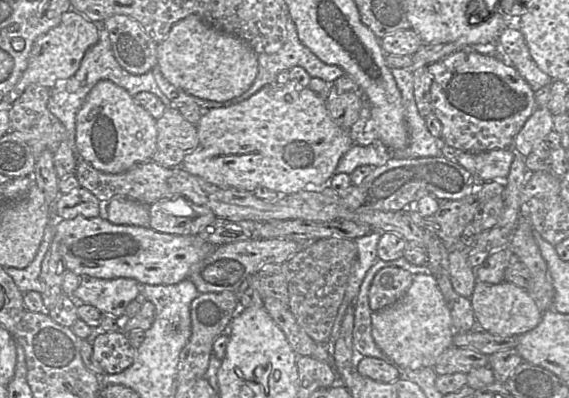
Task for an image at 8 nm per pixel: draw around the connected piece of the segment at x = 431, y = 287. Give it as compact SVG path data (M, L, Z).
M416 274L405 294L394 304L372 312L372 337L399 369L434 367L438 357L452 346L453 324L444 296L432 274Z

